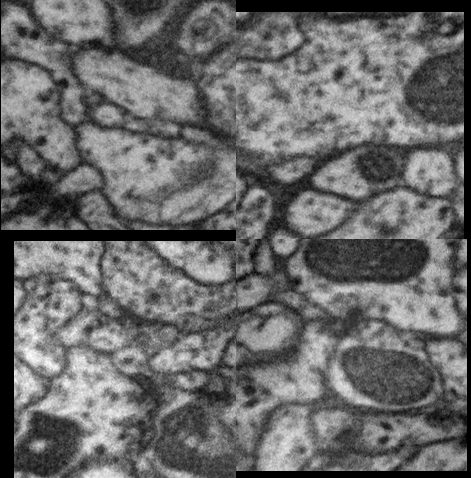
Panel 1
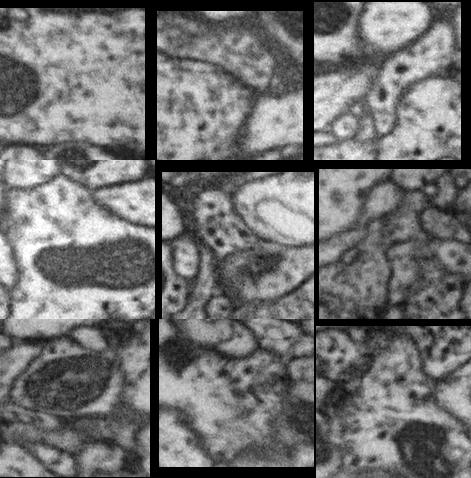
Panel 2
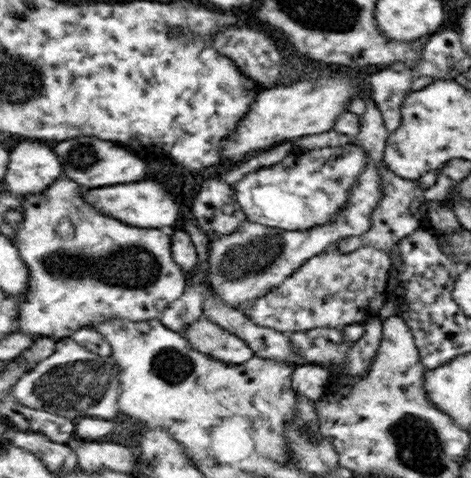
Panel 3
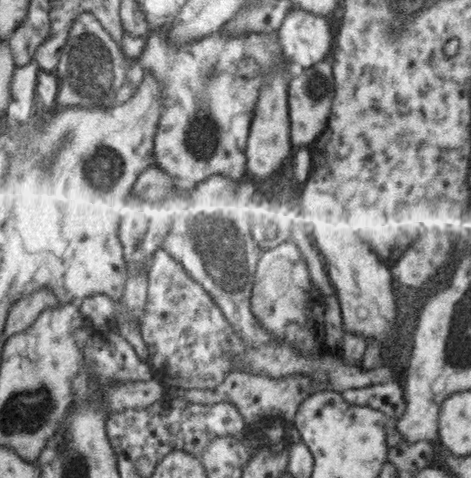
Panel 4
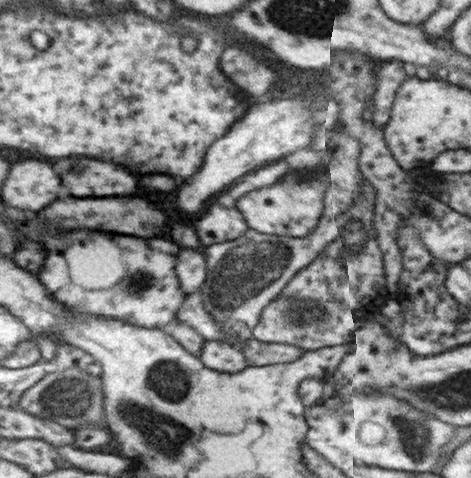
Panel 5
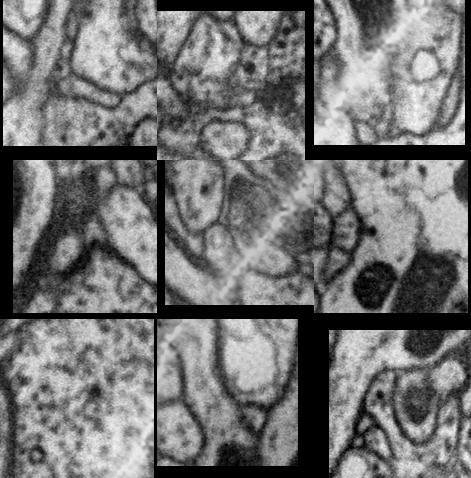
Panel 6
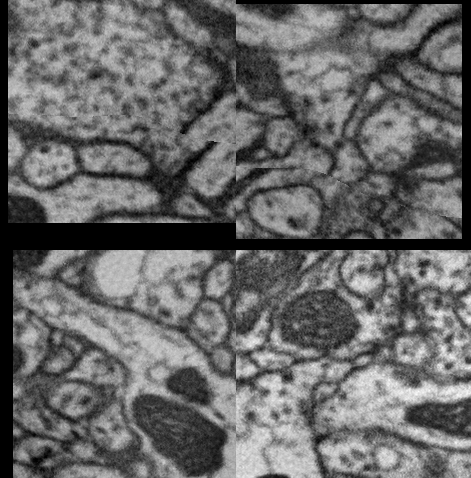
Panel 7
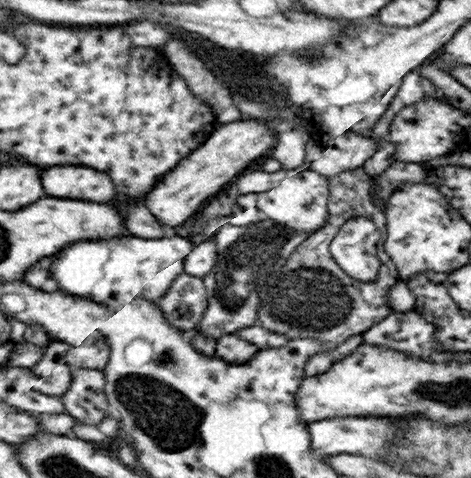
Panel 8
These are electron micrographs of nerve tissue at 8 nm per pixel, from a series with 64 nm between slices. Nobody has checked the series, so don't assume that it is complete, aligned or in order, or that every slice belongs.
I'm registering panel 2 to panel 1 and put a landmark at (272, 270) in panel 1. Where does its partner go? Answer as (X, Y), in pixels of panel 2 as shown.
(198, 290)

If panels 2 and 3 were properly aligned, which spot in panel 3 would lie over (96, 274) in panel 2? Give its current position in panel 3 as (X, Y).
(98, 275)

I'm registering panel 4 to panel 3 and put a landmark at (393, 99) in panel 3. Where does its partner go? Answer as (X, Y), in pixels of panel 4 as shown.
(375, 402)

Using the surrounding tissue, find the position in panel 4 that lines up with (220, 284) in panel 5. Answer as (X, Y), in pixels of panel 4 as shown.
(208, 219)

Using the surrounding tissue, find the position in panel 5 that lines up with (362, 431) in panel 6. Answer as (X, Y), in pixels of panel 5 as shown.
(39, 342)

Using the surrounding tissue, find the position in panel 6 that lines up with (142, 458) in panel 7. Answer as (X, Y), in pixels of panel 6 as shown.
(468, 347)

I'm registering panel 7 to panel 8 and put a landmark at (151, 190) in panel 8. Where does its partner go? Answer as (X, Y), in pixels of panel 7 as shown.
(184, 168)

